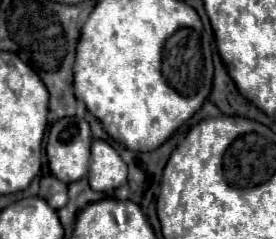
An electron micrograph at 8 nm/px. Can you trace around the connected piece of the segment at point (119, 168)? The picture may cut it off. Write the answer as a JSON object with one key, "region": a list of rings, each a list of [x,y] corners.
{"region":[[[104,140],[92,142],[92,156],[90,156],[90,188],[96,192],[110,192],[126,184],[126,164],[120,154]]]}

